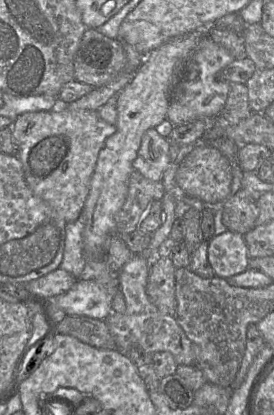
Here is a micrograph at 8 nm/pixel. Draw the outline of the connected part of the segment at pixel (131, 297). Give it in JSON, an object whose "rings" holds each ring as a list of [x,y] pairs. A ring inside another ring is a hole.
{"rings":[[[134,255],[116,274],[119,290],[123,294],[126,309],[123,313],[112,312],[106,319],[116,350],[128,355],[132,347],[139,347],[149,354],[170,352],[177,365],[196,366],[196,348],[188,339],[175,317],[159,311],[146,294],[146,284],[153,259],[149,256]]]}

